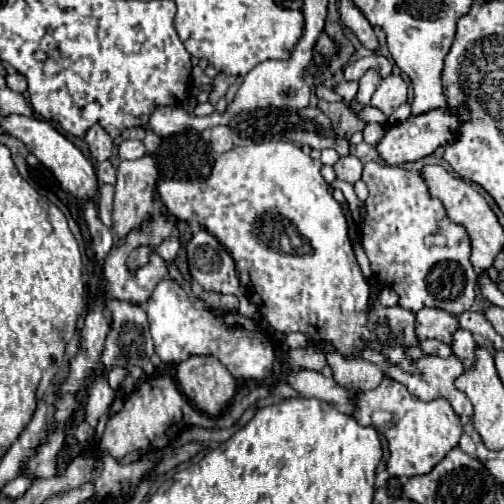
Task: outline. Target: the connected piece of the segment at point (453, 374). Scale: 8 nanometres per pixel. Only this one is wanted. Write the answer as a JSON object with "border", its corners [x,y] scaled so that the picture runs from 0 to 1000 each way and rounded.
{"border":[[[849,704],[841,712],[829,712],[825,724],[833,732],[833,744],[798,740],[798,732],[790,732],[790,728],[770,728],[762,740],[770,748],[778,748],[782,756],[806,764],[837,796],[861,796],[873,788],[889,792],[913,827],[937,835],[937,823],[940,823],[937,800],[901,764],[901,756],[921,740],[917,716],[909,716],[909,708],[901,708],[901,704],[893,704],[885,712]]]}

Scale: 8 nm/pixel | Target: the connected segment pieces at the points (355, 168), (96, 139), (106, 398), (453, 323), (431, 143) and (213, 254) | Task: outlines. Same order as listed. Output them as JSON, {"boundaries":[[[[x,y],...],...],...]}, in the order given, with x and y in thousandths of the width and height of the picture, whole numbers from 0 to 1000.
{"boundaries":[[[[702,308],[694,312],[675,312],[663,327],[663,339],[667,339],[667,351],[679,355],[679,359],[690,359],[690,363],[706,363],[718,347],[718,319]]],[[[198,248],[179,252],[167,276],[171,276],[171,284],[175,284],[175,292],[179,292],[179,304],[183,304],[183,312],[187,312],[190,319],[210,319],[210,315],[222,308],[226,284],[222,284],[218,268],[214,268]]],[[[194,748],[183,772],[175,776],[175,796],[171,796],[171,839],[179,847],[190,847],[194,835],[214,819],[226,788],[230,780],[222,780],[222,772],[214,768],[210,748]]],[[[837,613],[825,621],[825,665],[833,673],[869,673],[897,685],[897,665],[909,649],[909,629],[881,613]]],[[[913,208],[909,216],[857,216],[837,228],[817,228],[798,244],[786,244],[774,252],[762,268],[762,276],[750,284],[750,304],[770,327],[798,327],[802,319],[829,319],[837,312],[857,308],[869,292],[885,292],[889,284],[909,276],[913,248],[933,240],[933,220],[925,208]]],[[[397,454],[373,482],[373,526],[381,554],[409,577],[480,589],[464,514],[452,494],[409,454]]]]}

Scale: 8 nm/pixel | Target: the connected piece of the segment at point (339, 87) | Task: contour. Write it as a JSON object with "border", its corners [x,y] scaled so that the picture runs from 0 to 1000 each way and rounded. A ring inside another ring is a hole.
{"border":[[[675,161],[675,165],[667,165],[663,169],[663,181],[694,208],[694,200],[702,196],[702,173],[710,173],[710,165],[706,161]]]}

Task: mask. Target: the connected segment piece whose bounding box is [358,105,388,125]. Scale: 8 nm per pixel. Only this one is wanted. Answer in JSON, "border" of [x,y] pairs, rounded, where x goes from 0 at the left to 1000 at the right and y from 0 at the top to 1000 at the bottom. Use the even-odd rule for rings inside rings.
{"border":[[[730,208],[722,220],[714,220],[710,228],[714,228],[722,240],[730,240],[730,244],[762,244],[762,248],[770,244],[770,232],[766,232],[758,220],[750,220],[750,216],[734,212],[734,208]]]}

